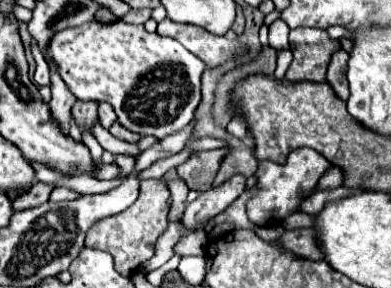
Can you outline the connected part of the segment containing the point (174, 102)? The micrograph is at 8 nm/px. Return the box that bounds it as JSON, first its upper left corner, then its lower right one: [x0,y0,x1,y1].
[49,19,205,139]

